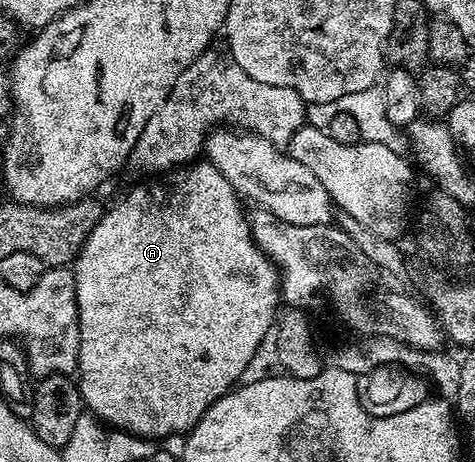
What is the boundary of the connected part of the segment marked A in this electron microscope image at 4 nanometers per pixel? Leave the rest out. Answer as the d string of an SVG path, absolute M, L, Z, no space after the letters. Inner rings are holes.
M208 159L198 160L184 171L170 172L165 180L169 181L163 182L162 185L137 185L114 209L108 208L102 214L99 223L95 223L95 227L87 235L71 265L81 336L75 382L80 390L84 408L98 421L146 439L169 437L172 433L185 435L194 429L202 415L242 380L240 377L244 375L245 368L252 363L257 348L264 341L266 344L279 316L279 270L269 260L269 256L253 242L247 209L244 209L246 206L231 187L231 183L223 179L221 172Z

